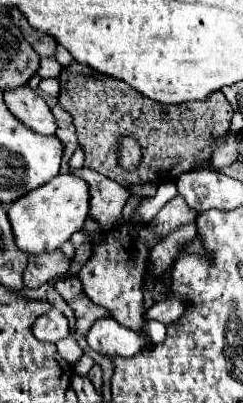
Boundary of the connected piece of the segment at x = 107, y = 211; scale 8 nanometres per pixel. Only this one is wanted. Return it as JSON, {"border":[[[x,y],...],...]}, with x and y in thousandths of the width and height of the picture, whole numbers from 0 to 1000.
{"border":[[[329,419],[305,434],[337,439],[370,459],[370,538],[387,538],[428,573],[477,563],[477,553],[502,548],[502,514],[527,499],[535,474],[379,419]]]}

